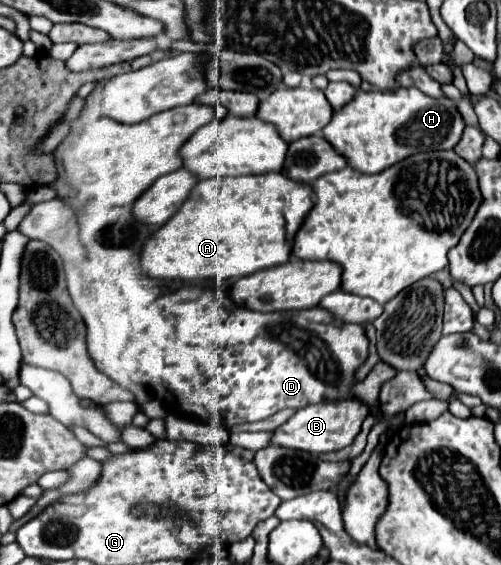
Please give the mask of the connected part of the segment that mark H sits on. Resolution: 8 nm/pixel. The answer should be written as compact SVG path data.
M409 86L391 92L359 92L349 104L333 114L329 126L323 128L323 134L347 156L351 168L365 174L377 174L417 152L453 150L461 140L463 128L465 120L451 98L431 98L419 88Z

